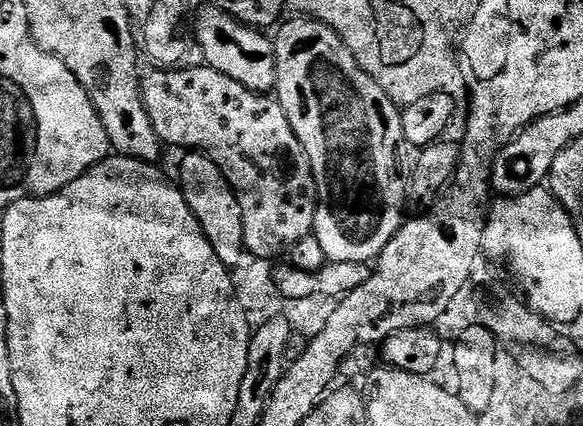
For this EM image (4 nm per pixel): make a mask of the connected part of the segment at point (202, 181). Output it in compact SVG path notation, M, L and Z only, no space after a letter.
M202 152L184 153L183 163L179 166L177 185L183 191L185 200L193 212L193 216L201 224L209 244L213 244L213 252L228 268L236 268L245 259L245 228L241 204L227 183L227 177L213 164L213 160Z

